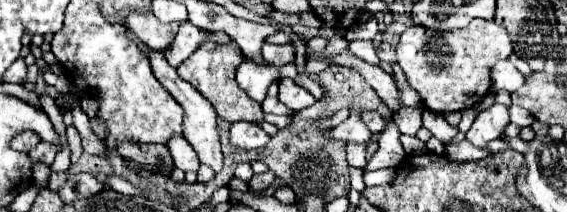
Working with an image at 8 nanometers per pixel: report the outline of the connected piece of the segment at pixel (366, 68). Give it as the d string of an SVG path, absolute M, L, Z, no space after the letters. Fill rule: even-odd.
M345 50L345 52L339 54L339 56L335 56L333 64L341 64L341 66L349 66L349 68L359 70L359 72L363 74L363 78L367 80L367 84L377 92L377 96L387 104L387 108L389 108L393 114L397 114L397 112L403 108L393 78L391 78L387 72L383 72L379 66L367 64L365 60L353 56L349 50Z

